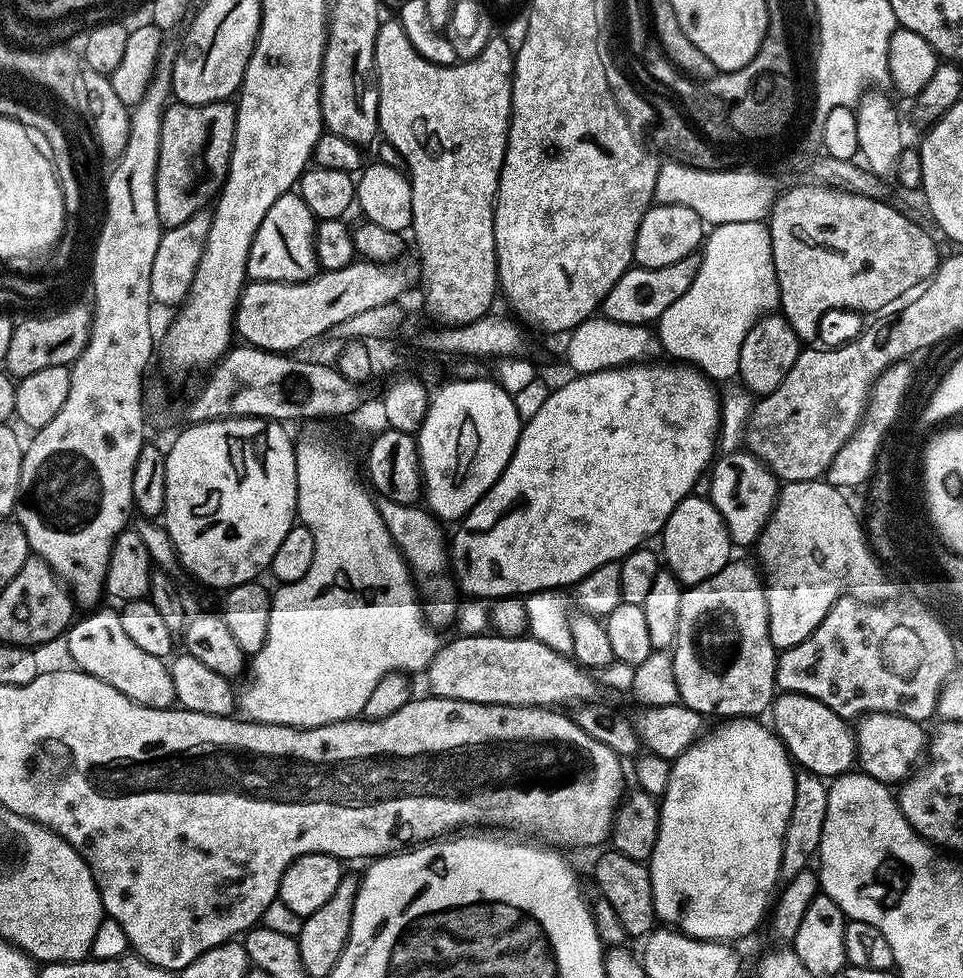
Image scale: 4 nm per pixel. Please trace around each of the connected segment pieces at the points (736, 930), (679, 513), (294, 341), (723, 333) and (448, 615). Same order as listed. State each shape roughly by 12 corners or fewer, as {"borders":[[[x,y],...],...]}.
{"borders":[[[756,718],[677,760],[647,865],[657,921],[765,921],[794,762]],[[693,494],[664,524],[663,563],[706,582],[734,545],[711,500]],[[353,259],[245,283],[234,332],[292,354],[401,299],[414,272]],[[715,225],[656,321],[671,359],[735,379],[780,303],[768,225]],[[376,500],[437,630],[462,600],[450,544],[427,507]]]}

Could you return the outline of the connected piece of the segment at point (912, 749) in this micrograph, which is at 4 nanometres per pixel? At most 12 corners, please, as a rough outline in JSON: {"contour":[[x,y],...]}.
{"contour":[[869,712],[855,725],[859,771],[889,786],[926,752],[918,720]]}

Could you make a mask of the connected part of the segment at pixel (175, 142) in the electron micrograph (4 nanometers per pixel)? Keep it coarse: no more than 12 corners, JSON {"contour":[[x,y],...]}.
{"contour":[[172,102],[156,167],[165,229],[215,201],[236,106]]}

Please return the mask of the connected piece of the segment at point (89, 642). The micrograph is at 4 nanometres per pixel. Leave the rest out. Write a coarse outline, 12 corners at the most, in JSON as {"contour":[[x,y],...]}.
{"contour":[[114,607],[66,633],[79,671],[138,706],[171,708],[174,678]]}

